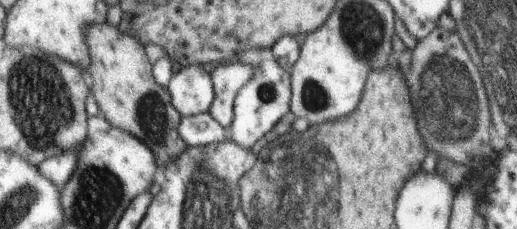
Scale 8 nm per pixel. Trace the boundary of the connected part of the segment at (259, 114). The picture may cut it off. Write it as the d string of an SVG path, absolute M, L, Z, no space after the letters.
M249 47L239 51L237 59L256 67L254 77L243 86L234 104L234 123L231 138L245 148L253 148L267 132L292 110L292 74L274 57L273 48Z

